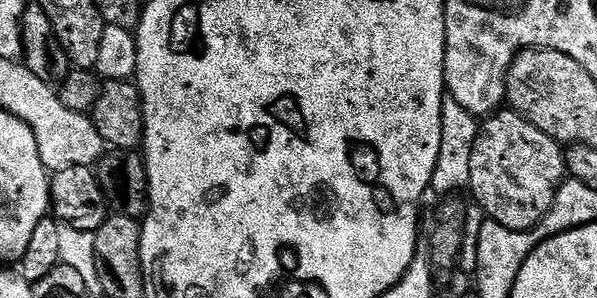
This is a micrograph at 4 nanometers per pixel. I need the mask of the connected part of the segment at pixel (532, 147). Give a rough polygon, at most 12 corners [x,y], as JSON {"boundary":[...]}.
{"boundary":[[497,111],[470,155],[470,193],[533,229],[565,180],[560,142]]}

